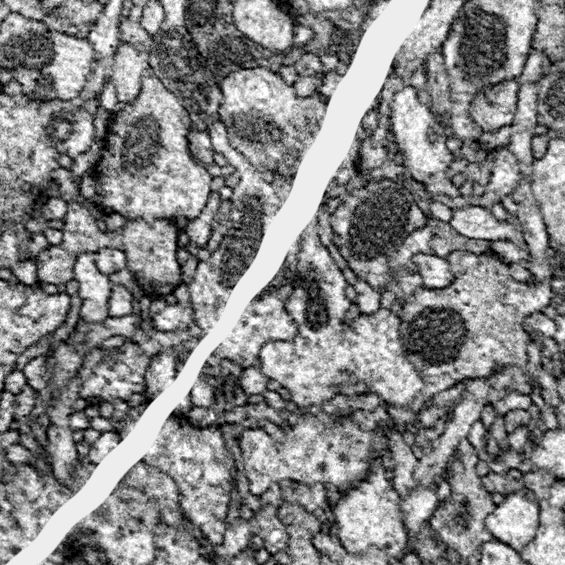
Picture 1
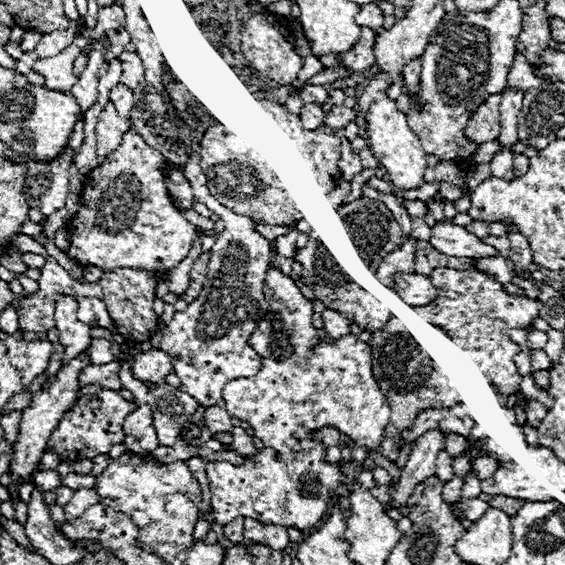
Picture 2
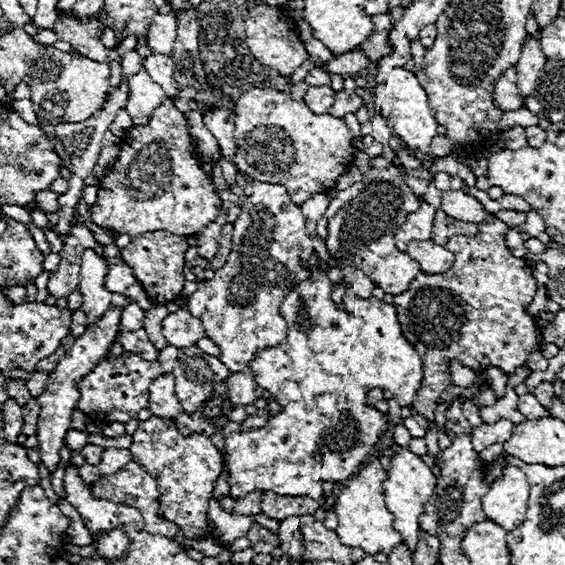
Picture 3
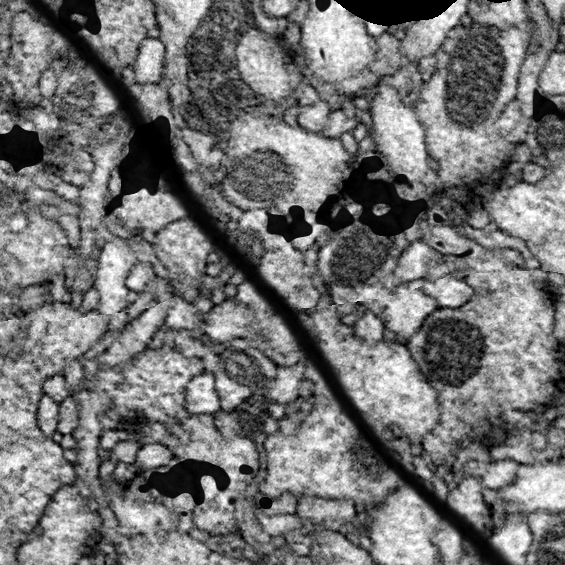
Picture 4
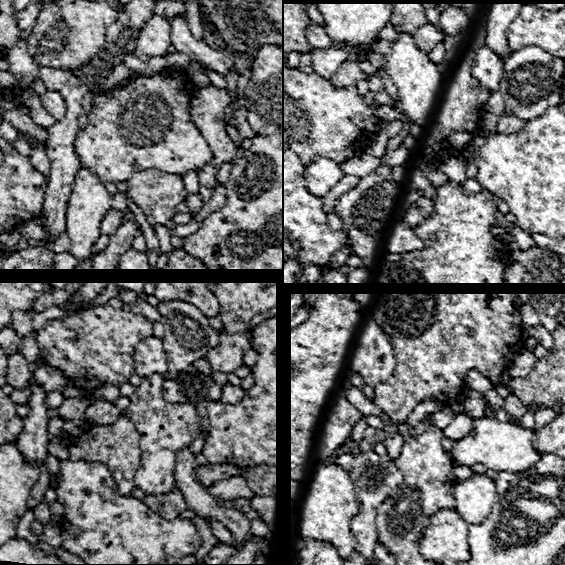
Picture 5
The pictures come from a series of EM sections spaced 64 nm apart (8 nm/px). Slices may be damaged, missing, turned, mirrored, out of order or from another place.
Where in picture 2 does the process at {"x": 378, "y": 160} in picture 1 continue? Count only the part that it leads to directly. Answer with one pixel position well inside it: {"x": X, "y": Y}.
{"x": 350, "y": 164}

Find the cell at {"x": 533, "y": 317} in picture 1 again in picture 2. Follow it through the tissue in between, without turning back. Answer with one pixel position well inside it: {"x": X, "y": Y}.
{"x": 537, "y": 340}

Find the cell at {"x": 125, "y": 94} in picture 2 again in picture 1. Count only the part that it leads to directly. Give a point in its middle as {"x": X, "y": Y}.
{"x": 132, "y": 33}

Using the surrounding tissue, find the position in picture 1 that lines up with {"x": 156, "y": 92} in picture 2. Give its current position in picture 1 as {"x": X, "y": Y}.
{"x": 178, "y": 36}

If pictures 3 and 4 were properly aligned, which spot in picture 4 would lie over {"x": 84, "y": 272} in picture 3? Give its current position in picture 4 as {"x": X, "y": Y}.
{"x": 103, "y": 268}

